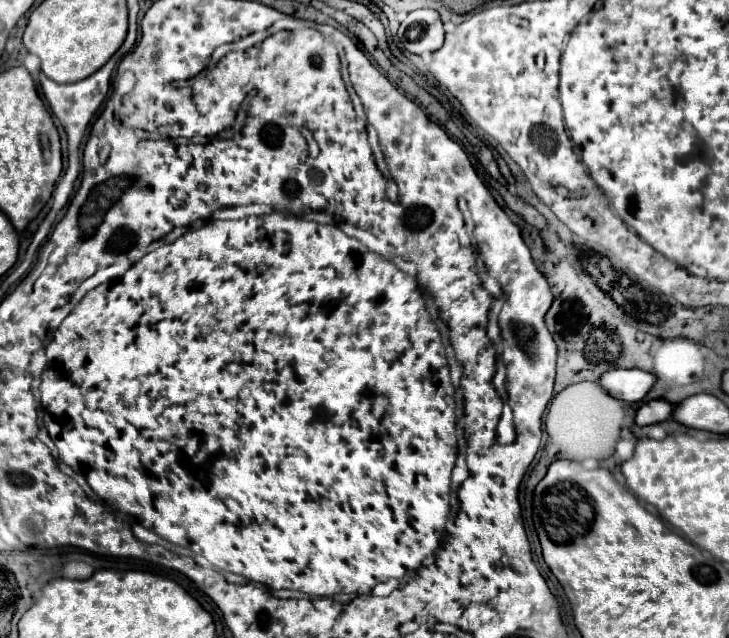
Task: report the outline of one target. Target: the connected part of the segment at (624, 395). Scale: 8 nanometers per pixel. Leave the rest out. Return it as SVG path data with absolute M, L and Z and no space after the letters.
M613 368L599 376L597 384L609 392L609 396L617 396L617 400L625 400L627 404L635 404L647 396L651 386L655 384L655 376L643 370L623 370Z

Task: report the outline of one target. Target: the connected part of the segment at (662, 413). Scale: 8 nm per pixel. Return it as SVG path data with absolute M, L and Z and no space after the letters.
M665 400L645 402L645 404L637 410L635 424L637 424L637 426L649 426L649 424L657 424L657 422L669 420L673 408L675 408L675 406L669 404L669 402L665 402Z

